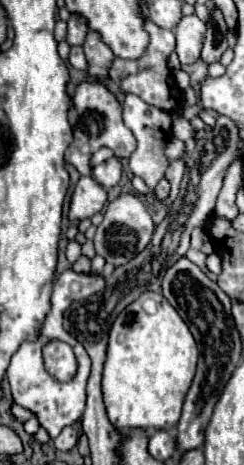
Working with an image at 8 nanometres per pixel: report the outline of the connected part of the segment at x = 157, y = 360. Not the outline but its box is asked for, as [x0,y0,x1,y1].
[102,293,196,431]

